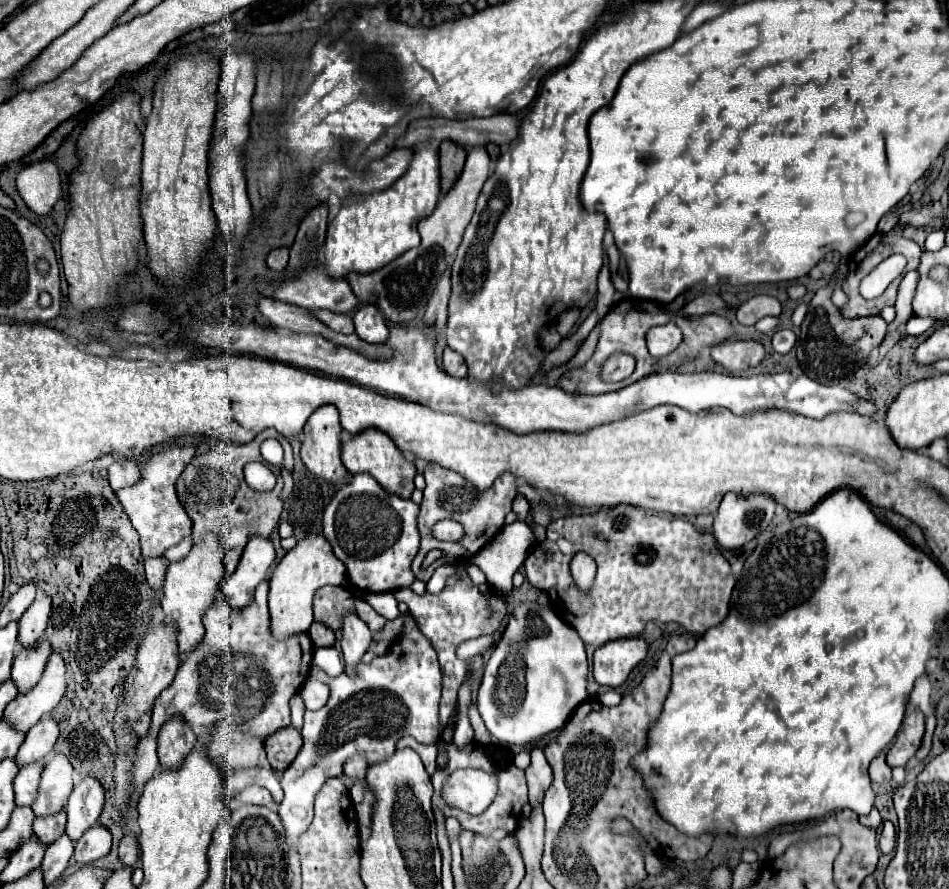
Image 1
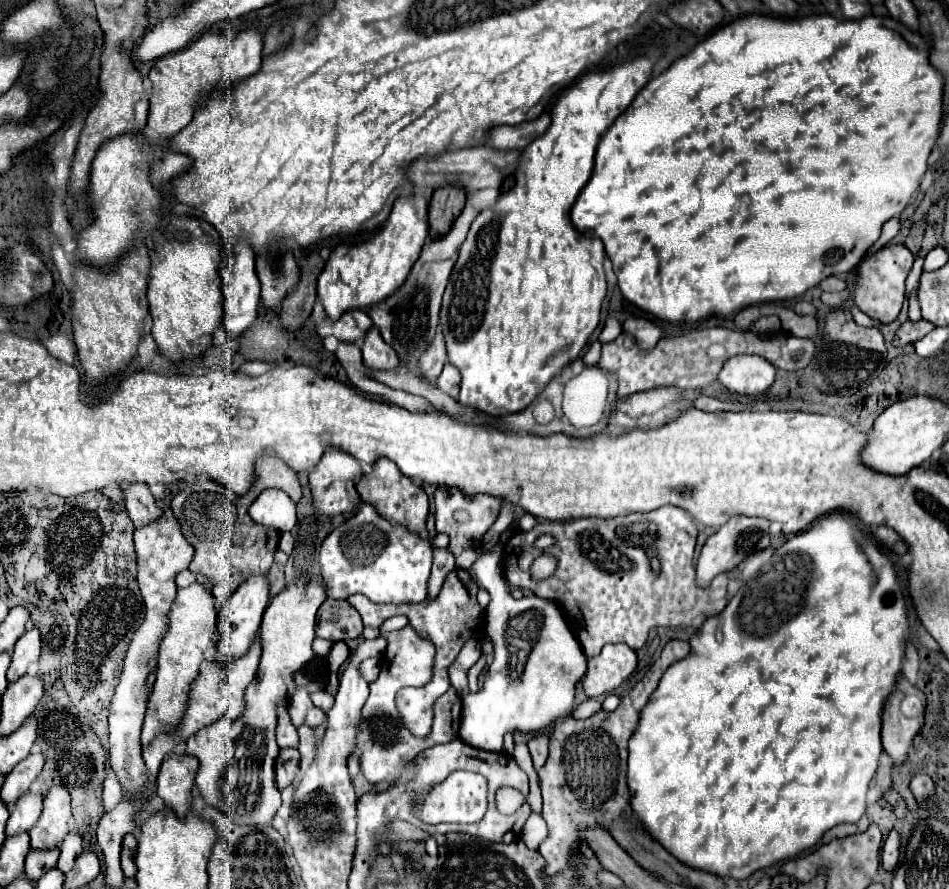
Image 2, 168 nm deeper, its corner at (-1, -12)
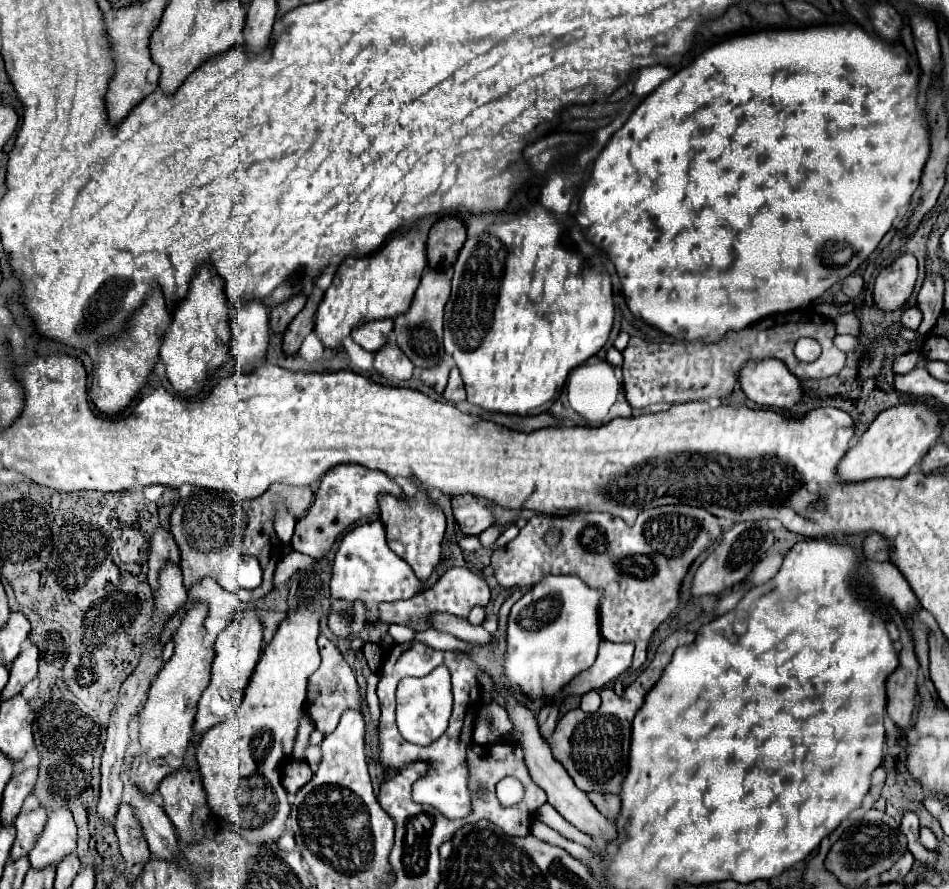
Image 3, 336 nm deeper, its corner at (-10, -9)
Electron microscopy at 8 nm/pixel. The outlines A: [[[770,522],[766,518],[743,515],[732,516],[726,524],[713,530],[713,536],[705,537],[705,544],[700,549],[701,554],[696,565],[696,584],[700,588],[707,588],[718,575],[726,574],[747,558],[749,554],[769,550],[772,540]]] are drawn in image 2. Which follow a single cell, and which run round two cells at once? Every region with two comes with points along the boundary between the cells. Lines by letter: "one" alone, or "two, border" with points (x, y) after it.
A: one

